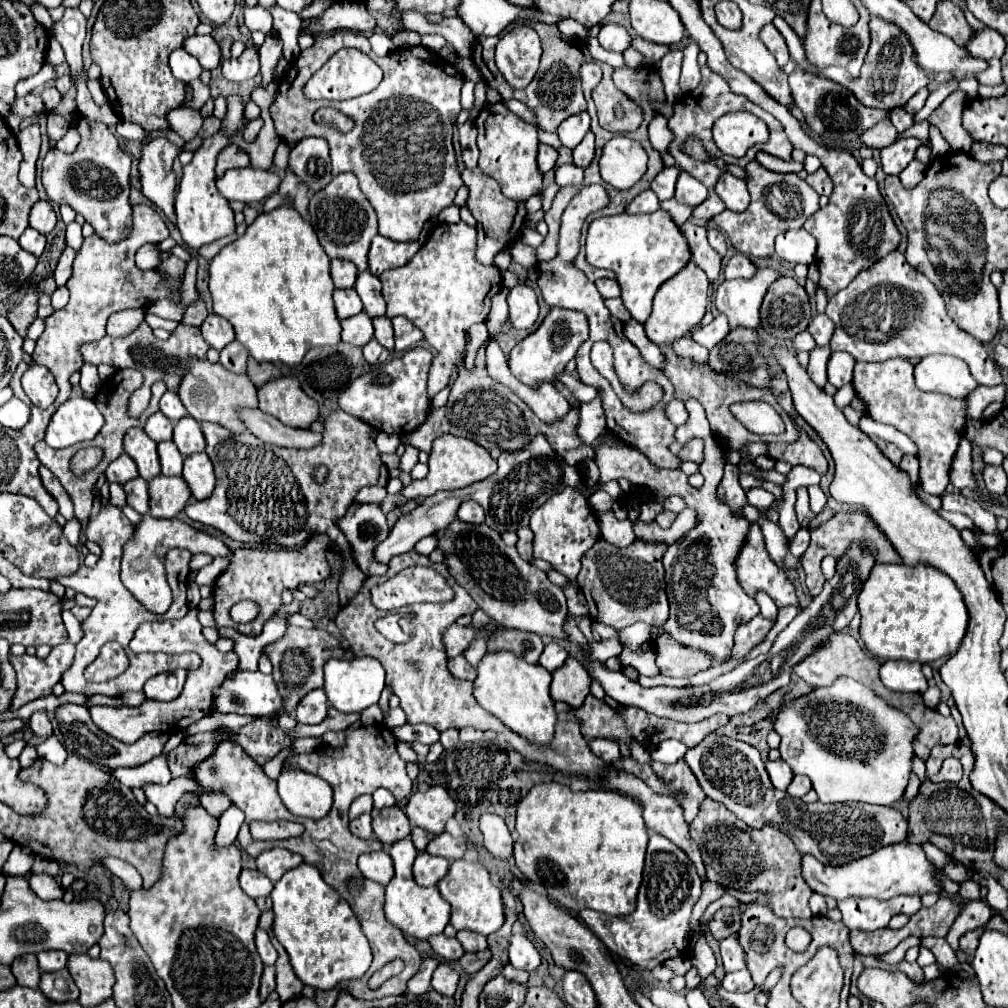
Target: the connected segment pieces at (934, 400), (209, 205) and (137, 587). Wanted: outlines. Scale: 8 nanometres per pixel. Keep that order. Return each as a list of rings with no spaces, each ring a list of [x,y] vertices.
[[[891,358],[879,364],[859,362],[855,366],[853,386],[857,390],[857,396],[863,396],[863,400],[867,400],[869,416],[873,420],[895,426],[915,442],[920,454],[921,488],[931,496],[941,496],[949,484],[949,468],[953,456],[965,434],[965,400],[921,392],[913,380],[913,364],[903,358]]]
[[[235,96],[229,98],[227,102],[229,102],[229,110],[227,110],[227,116],[223,120],[221,130],[215,136],[207,138],[203,142],[203,146],[195,152],[193,160],[183,168],[183,178],[181,178],[181,184],[179,184],[177,198],[175,198],[177,228],[179,228],[185,244],[193,250],[199,250],[203,244],[211,244],[211,242],[235,232],[233,210],[229,208],[229,202],[223,196],[219,196],[219,192],[215,188],[215,170],[213,170],[219,150],[229,144],[229,138],[225,134],[237,132],[237,128],[241,126],[241,118],[243,118],[241,102]]]
[[[145,514],[143,520],[135,526],[135,532],[131,536],[131,540],[125,544],[123,548],[123,560],[121,560],[121,580],[125,584],[125,588],[153,614],[165,614],[167,608],[173,602],[171,596],[171,588],[167,584],[165,578],[165,554],[171,548],[187,548],[191,554],[211,554],[215,556],[227,556],[229,548],[223,544],[223,540],[209,536],[177,518],[171,520],[159,520],[153,518],[151,514]]]

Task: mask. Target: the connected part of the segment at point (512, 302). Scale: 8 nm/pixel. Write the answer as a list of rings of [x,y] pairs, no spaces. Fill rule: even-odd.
[[[515,286],[507,298],[509,302],[509,324],[513,330],[527,330],[539,316],[537,296],[529,286]]]

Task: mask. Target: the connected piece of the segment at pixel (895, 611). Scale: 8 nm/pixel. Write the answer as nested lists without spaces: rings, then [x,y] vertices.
[[[877,564],[859,594],[859,612],[861,640],[879,660],[911,660],[925,664],[941,656],[951,656],[955,648],[959,648],[967,630],[967,608],[959,588],[945,572],[927,564]]]

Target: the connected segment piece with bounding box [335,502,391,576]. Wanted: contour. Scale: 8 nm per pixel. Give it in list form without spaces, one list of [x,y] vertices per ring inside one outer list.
[[[353,502],[345,516],[335,522],[339,530],[345,534],[357,566],[367,576],[383,576],[387,572],[385,564],[375,562],[375,546],[383,542],[391,526],[387,524],[387,518],[383,510],[377,504],[357,504]]]

